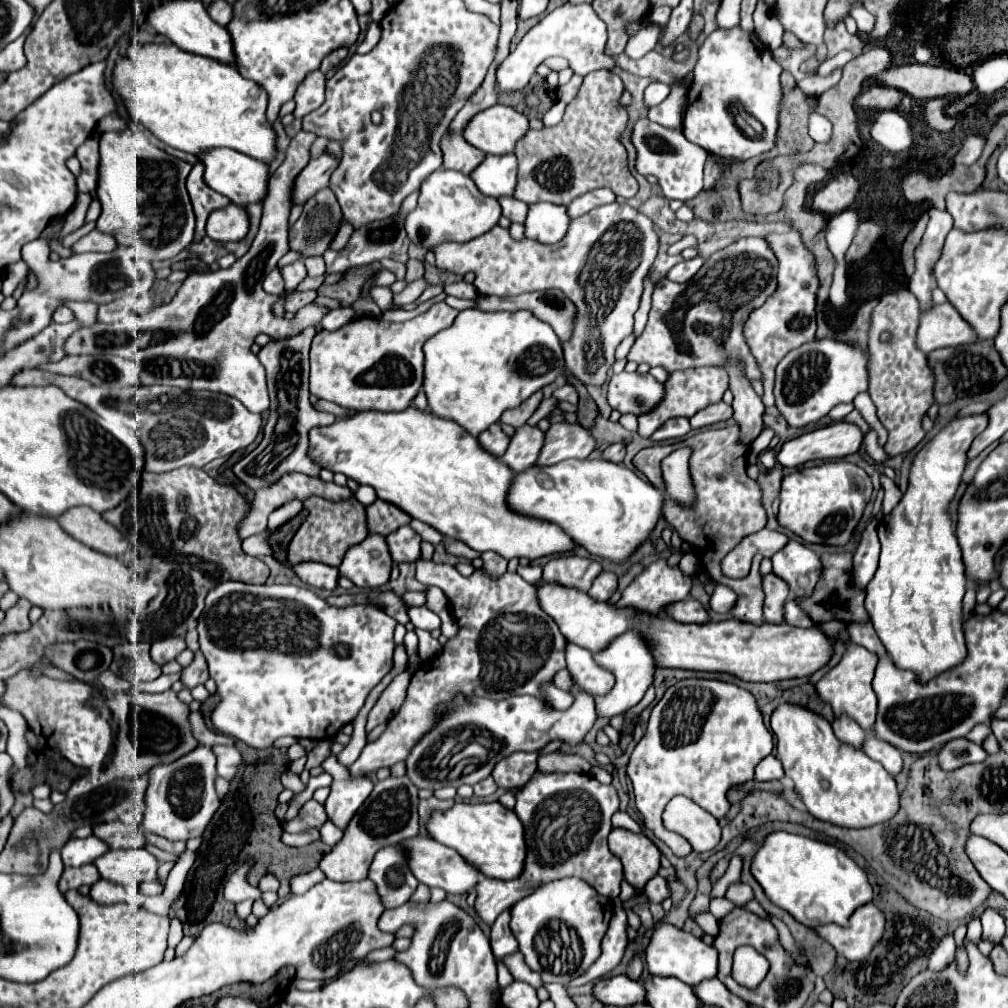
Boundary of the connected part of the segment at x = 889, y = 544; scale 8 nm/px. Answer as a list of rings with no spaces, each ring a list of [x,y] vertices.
[[[970,414],[954,416],[912,460],[908,490],[904,492],[898,506],[880,520],[878,538],[880,538],[880,566],[866,586],[864,608],[874,624],[874,630],[890,654],[892,662],[900,670],[914,670],[922,682],[938,676],[940,672],[958,664],[966,654],[964,632],[962,632],[962,598],[966,592],[968,578],[964,574],[962,550],[954,534],[952,516],[948,512],[950,502],[962,482],[962,472],[968,464],[968,448],[972,440],[984,432],[988,424],[988,414]]]

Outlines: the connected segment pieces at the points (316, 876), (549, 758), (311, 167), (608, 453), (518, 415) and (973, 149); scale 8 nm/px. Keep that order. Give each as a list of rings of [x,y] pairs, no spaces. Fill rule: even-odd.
[[[316,868],[312,872],[306,872],[306,874],[298,874],[290,880],[290,892],[292,894],[304,894],[308,888],[312,888],[312,884],[324,880],[326,876]]]
[[[550,752],[546,756],[538,758],[538,770],[540,772],[590,772],[588,760],[576,754],[566,752]]]
[[[322,152],[320,158],[310,160],[310,164],[296,176],[292,186],[292,204],[304,204],[316,194],[316,190],[326,188],[330,174],[336,170],[338,160]]]
[[[610,444],[610,446],[602,452],[604,460],[610,460],[610,462],[622,462],[624,454],[626,454],[624,444]]]
[[[542,390],[540,392],[534,392],[528,400],[524,400],[524,404],[520,404],[520,408],[514,408],[514,410],[504,412],[504,416],[500,418],[500,422],[502,424],[510,424],[514,428],[520,428],[536,412],[536,408],[538,408],[540,402],[542,402]]]
[[[968,136],[962,144],[962,150],[956,154],[956,164],[966,164],[966,166],[972,166],[982,150],[984,150],[984,144],[986,144],[986,138],[984,136]]]

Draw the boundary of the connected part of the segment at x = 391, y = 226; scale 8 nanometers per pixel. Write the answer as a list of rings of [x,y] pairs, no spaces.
[[[416,192],[410,194],[398,216],[392,216],[388,220],[378,220],[378,222],[370,222],[364,224],[360,228],[356,228],[348,240],[348,244],[342,250],[326,250],[324,252],[324,261],[326,264],[326,272],[344,272],[348,268],[358,268],[358,266],[368,266],[372,262],[380,262],[382,258],[392,258],[398,262],[406,262],[408,260],[408,236],[404,232],[404,216],[406,212],[410,212],[416,206]]]

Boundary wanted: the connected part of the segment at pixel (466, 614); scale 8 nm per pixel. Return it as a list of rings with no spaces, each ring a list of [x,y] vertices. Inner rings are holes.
[[[418,560],[416,580],[424,586],[438,586],[446,594],[458,622],[458,634],[442,646],[440,654],[418,666],[400,710],[390,718],[382,736],[366,744],[360,758],[350,766],[354,776],[368,776],[382,766],[406,760],[410,750],[440,722],[446,704],[452,706],[458,694],[466,700],[502,700],[520,694],[546,700],[542,686],[552,682],[554,674],[566,664],[566,638],[540,608],[536,588],[518,574],[504,572],[500,578],[492,578],[482,568],[476,568],[464,578],[450,564]]]

